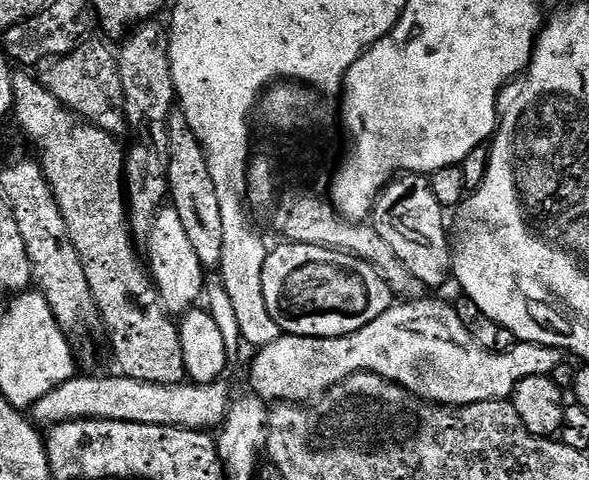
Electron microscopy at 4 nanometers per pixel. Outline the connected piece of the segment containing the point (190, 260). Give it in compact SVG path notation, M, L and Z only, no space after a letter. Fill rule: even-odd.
M163 207L156 215L154 230L150 233L148 244L150 244L148 269L154 278L155 285L158 287L158 293L162 296L162 306L171 315L181 315L190 312L191 309L195 308L203 300L208 277L205 277L207 274L204 272L204 266L200 263L196 250L192 247L191 240L188 239L188 231L184 231L184 223L175 208Z

